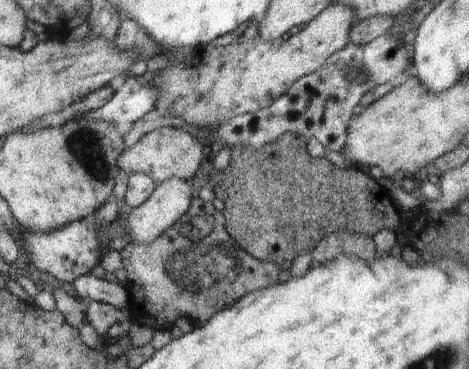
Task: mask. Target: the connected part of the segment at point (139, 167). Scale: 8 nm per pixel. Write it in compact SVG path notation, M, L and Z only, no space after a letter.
M160 127L146 133L132 145L127 152L124 151L117 160L119 169L129 175L144 173L151 176L156 184L168 179L190 180L196 174L202 162L202 149L200 142L186 131L186 127Z

